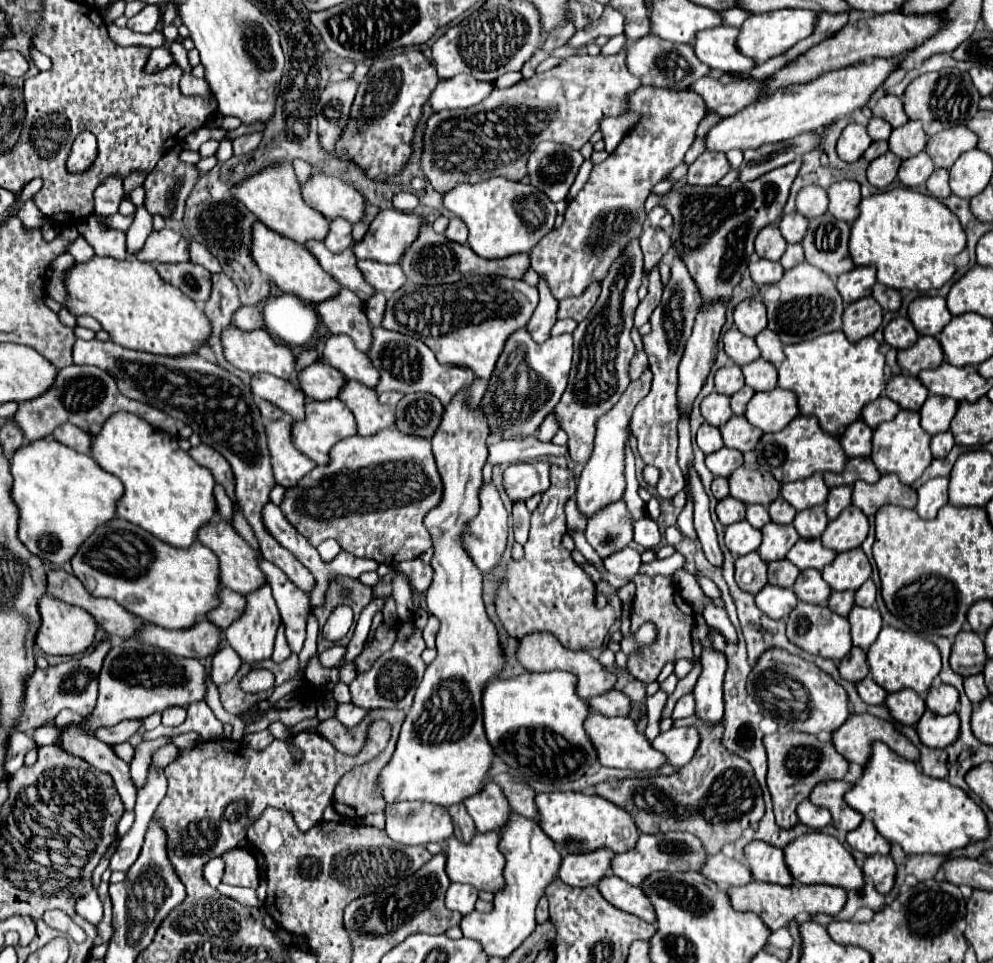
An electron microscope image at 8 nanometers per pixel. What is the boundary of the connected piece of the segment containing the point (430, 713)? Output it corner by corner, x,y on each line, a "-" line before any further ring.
464,388
450,400
450,404
444,406
444,416
440,420
436,434
432,436
432,452
444,482
442,502
434,510
430,510
430,514
424,518
426,528
430,530
434,540
434,558
432,558
434,582
430,590
426,592
426,602
428,602
430,614
440,620
440,630
436,634
438,656
426,668
424,680
416,690
414,704
402,724
396,752
390,764
380,774
380,788
388,804
400,802
400,800
426,800
440,806
460,804
466,798
478,794
486,786
486,776
494,762
494,750
488,744
488,738
484,734
482,690
486,688
486,682
494,680
502,672
502,668
506,666
506,660
500,646
498,630
484,610
482,572
474,566
470,556
464,552
462,538
460,538
462,530
466,528
470,518
474,518
480,506
478,490
482,486
482,466
488,456
486,438
490,430
482,410
472,408
466,400
468,400
468,392

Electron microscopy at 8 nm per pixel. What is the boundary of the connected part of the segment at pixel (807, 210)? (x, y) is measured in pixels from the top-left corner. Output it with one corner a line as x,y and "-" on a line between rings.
806,186
796,196
796,210
808,220
822,216
826,208
828,208
828,196
826,190
820,186

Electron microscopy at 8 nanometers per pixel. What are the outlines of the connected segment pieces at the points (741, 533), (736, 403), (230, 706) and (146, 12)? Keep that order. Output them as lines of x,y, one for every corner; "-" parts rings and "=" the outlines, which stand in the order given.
746,520
730,524
726,528
726,532
724,532
726,548
732,552
734,558
740,558
744,554
756,552
758,546
760,546
760,540
762,540
760,530
756,530
754,526
750,526
=
744,386
742,390
738,390
734,396
732,396
732,412
736,416
742,416
744,410
746,410
746,404
750,402
750,398
754,396
754,390
750,386
=
242,666
238,670
238,674
234,676
232,682
228,682
226,686
220,686
218,692
220,692
220,700
222,700
222,706
228,714
236,714
240,716
242,712
246,712
252,704
256,704
258,700
268,700
274,692
274,688
266,690
266,692
258,692
258,694
248,694
240,688
240,680
250,672
250,666
=
144,6
136,16
132,16
128,20
128,28
132,32
140,32
140,34
150,34
156,24
160,20
160,10
158,6

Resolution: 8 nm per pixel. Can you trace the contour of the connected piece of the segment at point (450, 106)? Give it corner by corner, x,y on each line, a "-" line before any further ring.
460,74
450,80
440,80
434,94
430,96
430,104
434,112
470,108
490,96
492,90
494,82
480,82
474,76

